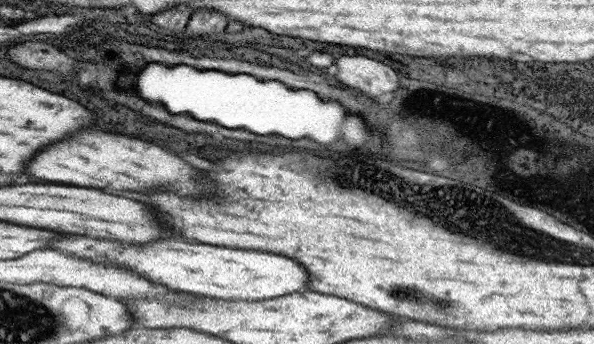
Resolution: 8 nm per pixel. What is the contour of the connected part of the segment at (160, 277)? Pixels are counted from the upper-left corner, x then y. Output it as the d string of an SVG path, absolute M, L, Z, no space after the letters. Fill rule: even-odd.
M62 235L60 241L54 241L50 249L60 249L76 257L88 257L94 263L108 262L134 270L149 282L162 284L168 289L186 292L195 296L220 299L244 299L260 301L304 291L306 275L300 263L286 259L282 255L266 251L242 251L230 247L212 247L212 245L188 245L182 241L156 241L150 245L128 245L114 243L106 239L92 239L84 235Z

